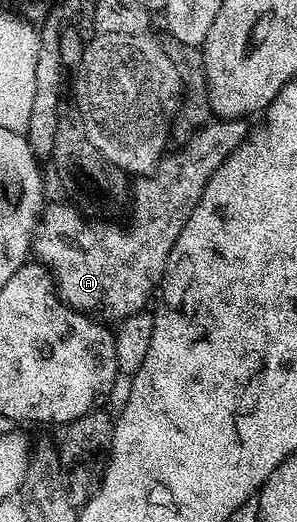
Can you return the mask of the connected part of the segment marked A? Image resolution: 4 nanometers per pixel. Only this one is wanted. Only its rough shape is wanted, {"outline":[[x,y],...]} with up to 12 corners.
{"outline":[[247,119],[210,122],[134,188],[132,221],[49,203],[31,255],[77,314],[119,322]]}

